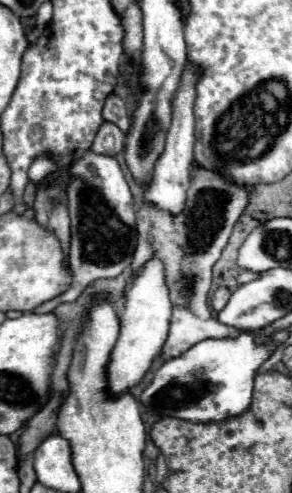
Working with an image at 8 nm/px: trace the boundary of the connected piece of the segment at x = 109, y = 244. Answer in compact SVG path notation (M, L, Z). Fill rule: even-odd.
M85 152L83 156L75 158L71 166L71 176L73 182L67 188L67 206L71 216L71 286L55 300L37 306L33 310L35 314L47 314L61 302L75 302L81 296L81 292L99 278L123 274L129 268L137 246L133 196L117 160L111 156Z

